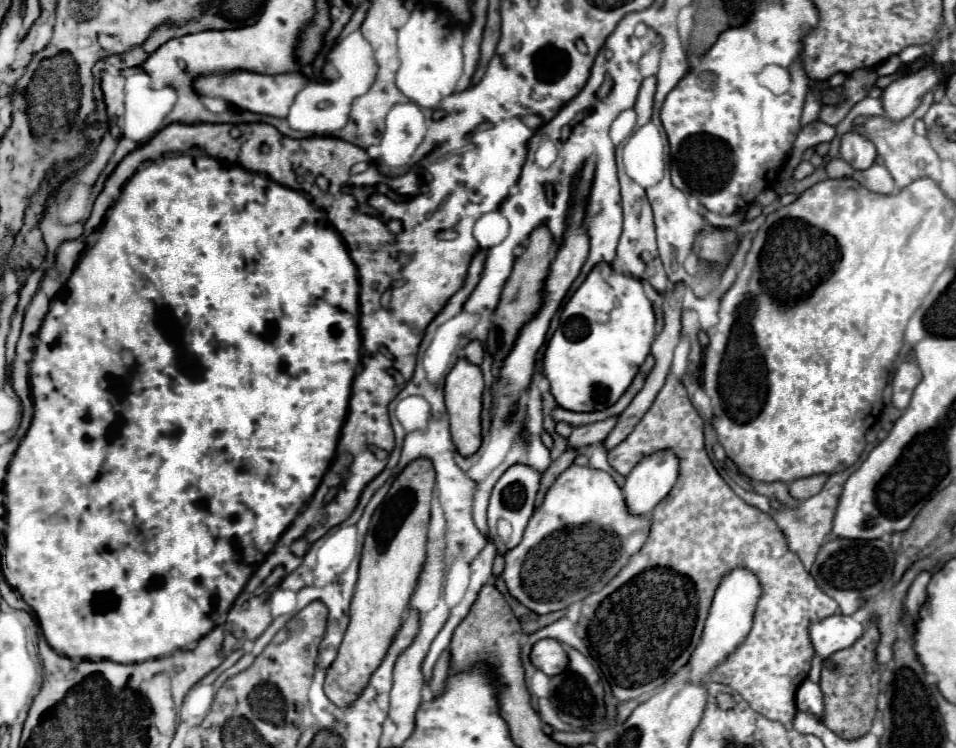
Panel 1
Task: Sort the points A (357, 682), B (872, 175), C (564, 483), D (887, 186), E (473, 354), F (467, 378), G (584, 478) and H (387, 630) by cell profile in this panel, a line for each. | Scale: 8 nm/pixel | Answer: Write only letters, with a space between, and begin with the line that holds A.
A H
B D
C G
E
F

